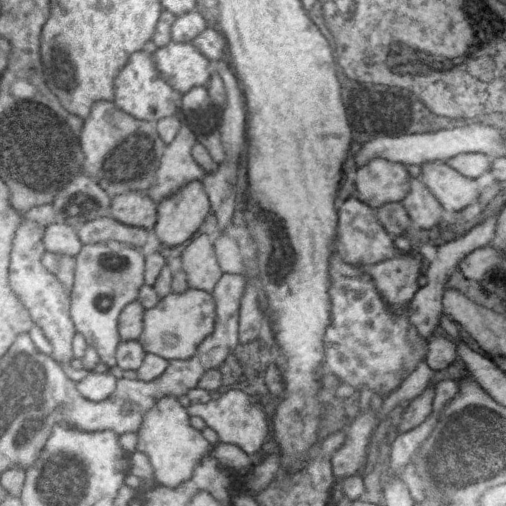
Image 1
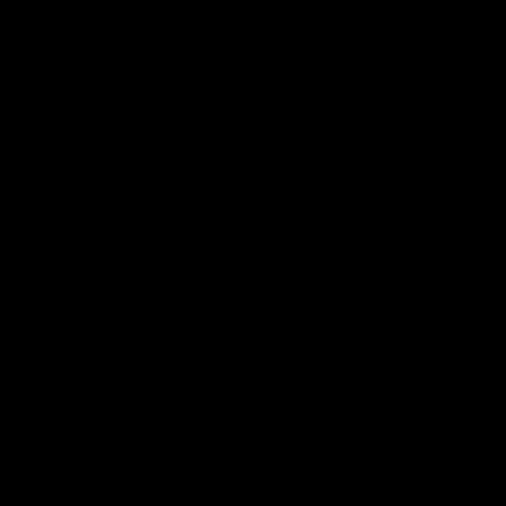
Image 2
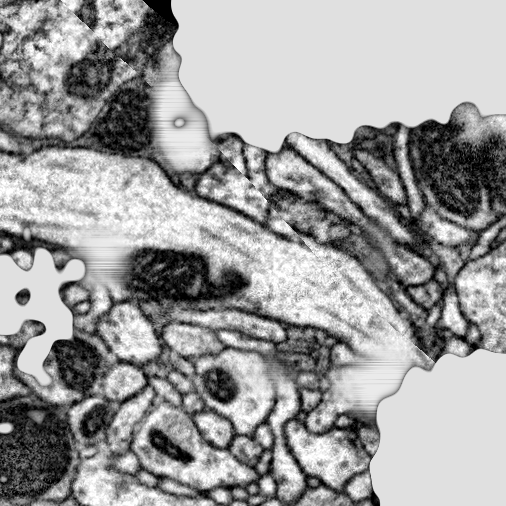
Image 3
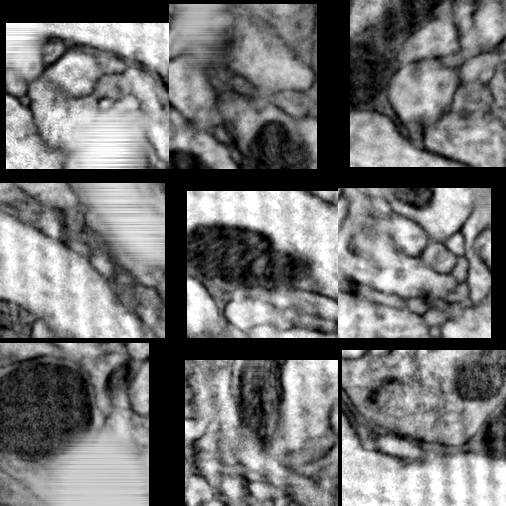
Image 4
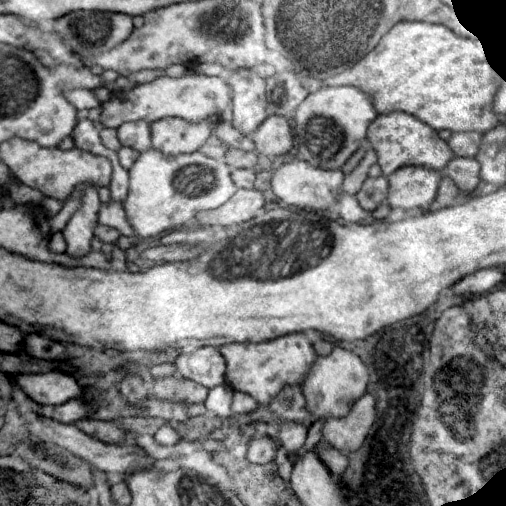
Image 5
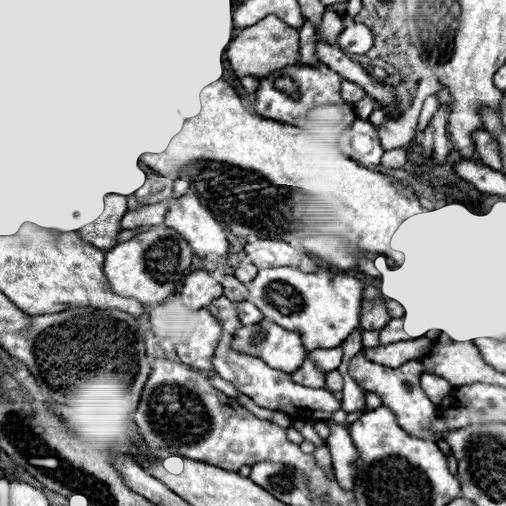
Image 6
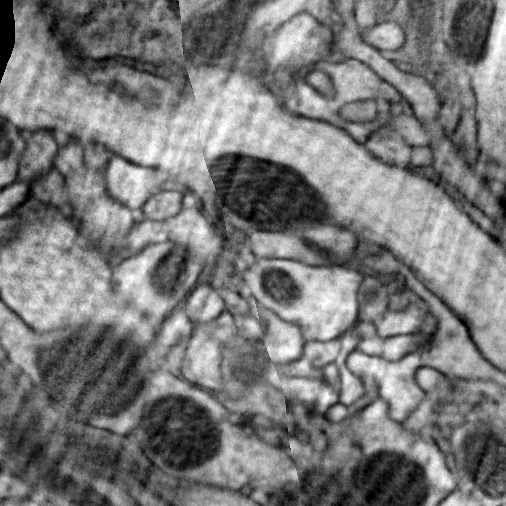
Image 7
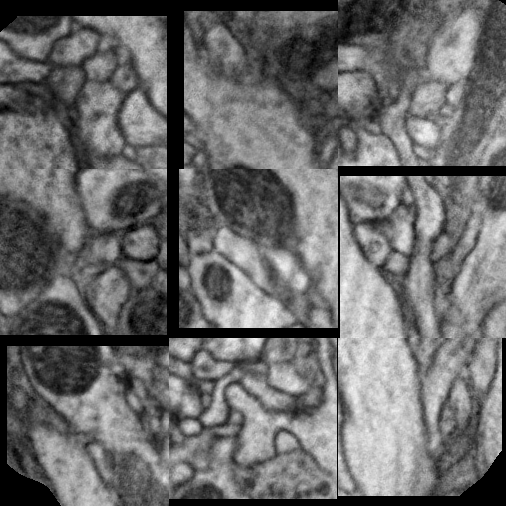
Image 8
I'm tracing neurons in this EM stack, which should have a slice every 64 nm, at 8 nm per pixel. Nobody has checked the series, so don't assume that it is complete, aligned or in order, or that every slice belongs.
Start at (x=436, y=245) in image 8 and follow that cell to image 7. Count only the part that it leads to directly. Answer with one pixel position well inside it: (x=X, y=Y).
(x=452, y=120)

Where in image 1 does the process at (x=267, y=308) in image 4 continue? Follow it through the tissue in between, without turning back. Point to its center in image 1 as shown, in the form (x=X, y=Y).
(x=199, y=263)

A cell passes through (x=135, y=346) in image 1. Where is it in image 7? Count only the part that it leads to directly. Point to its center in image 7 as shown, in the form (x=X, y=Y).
(x=301, y=367)

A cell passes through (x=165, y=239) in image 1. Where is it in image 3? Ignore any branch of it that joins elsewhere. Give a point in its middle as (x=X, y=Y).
(x=129, y=334)

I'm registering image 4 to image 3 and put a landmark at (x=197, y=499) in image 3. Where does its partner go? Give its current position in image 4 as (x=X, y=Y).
(x=392, y=307)

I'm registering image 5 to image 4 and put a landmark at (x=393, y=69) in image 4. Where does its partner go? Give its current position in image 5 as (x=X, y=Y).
(x=369, y=385)

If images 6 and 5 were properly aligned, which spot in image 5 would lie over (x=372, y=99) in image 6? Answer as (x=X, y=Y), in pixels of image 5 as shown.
(x=216, y=407)

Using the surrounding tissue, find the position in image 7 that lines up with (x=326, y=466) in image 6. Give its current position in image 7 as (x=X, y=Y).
(x=322, y=459)

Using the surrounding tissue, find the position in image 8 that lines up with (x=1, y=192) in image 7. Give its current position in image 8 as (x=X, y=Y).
(x=24, y=63)

